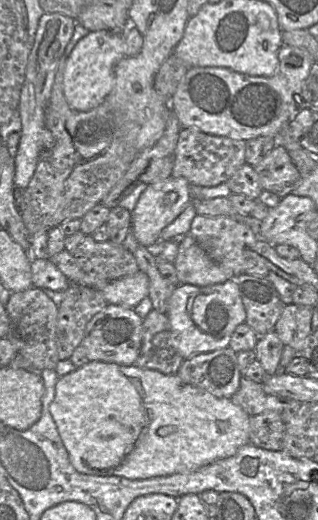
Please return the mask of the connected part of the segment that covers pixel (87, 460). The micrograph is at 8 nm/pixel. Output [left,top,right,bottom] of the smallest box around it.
[49,361,250,479]

